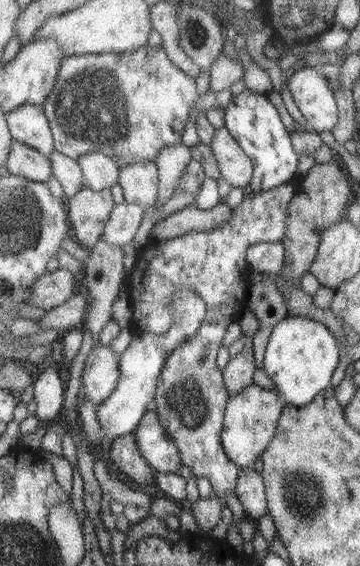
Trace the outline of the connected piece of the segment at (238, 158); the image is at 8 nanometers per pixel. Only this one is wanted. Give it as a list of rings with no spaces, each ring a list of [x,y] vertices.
[[[226,126],[217,129],[216,137],[210,144],[220,162],[222,176],[232,187],[251,185],[255,175],[255,161],[242,149],[239,141],[228,131]]]

